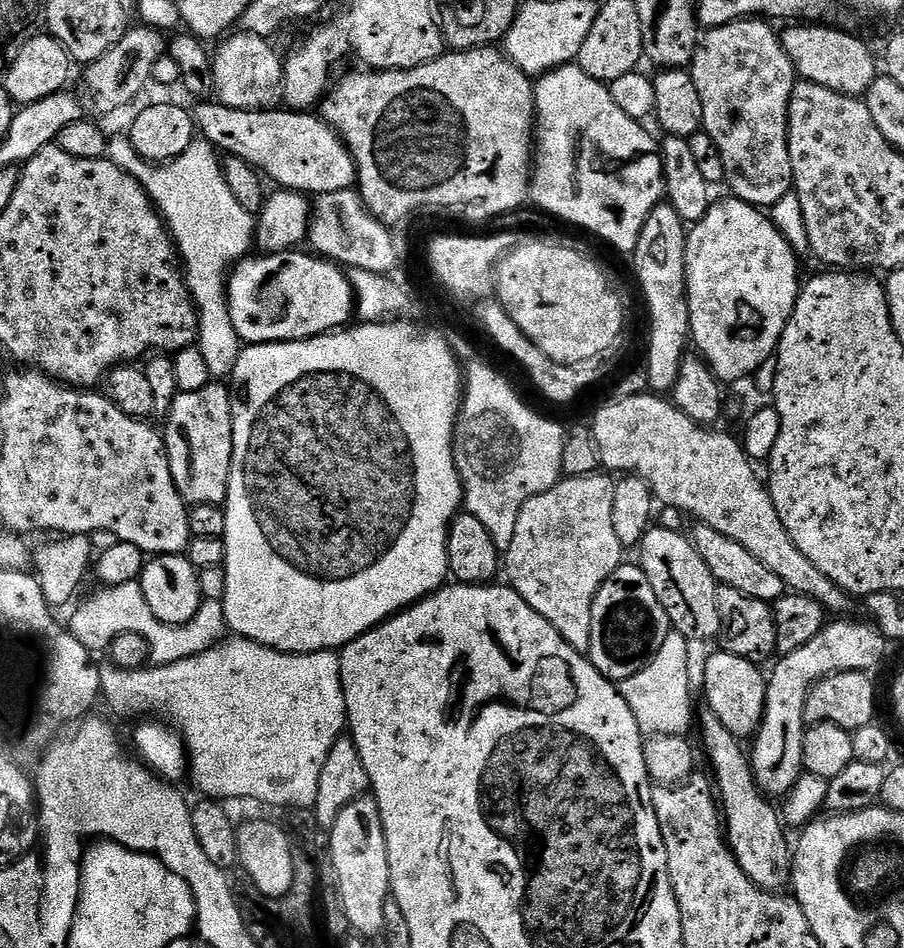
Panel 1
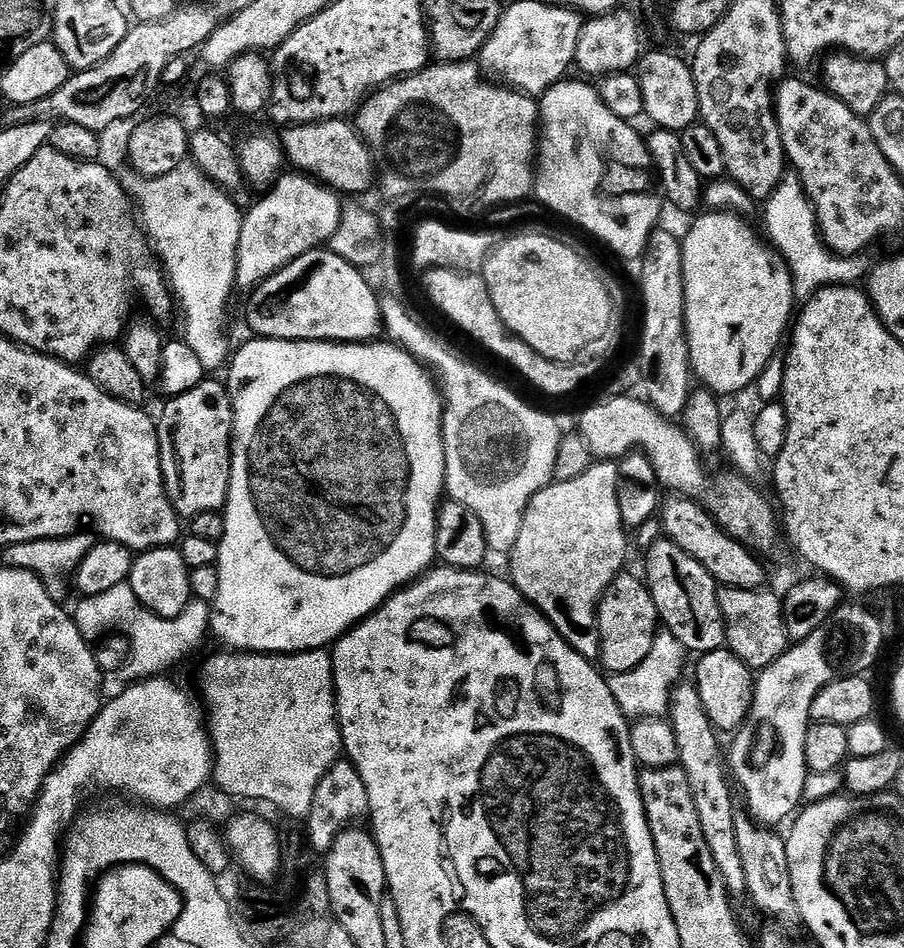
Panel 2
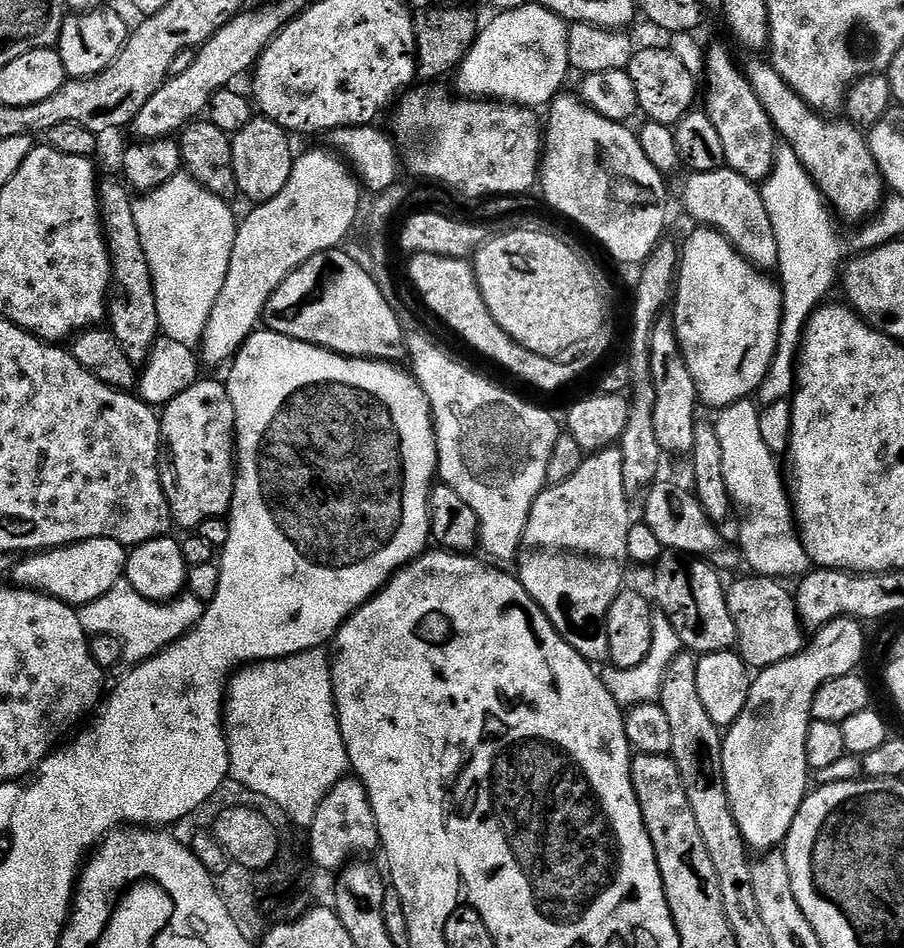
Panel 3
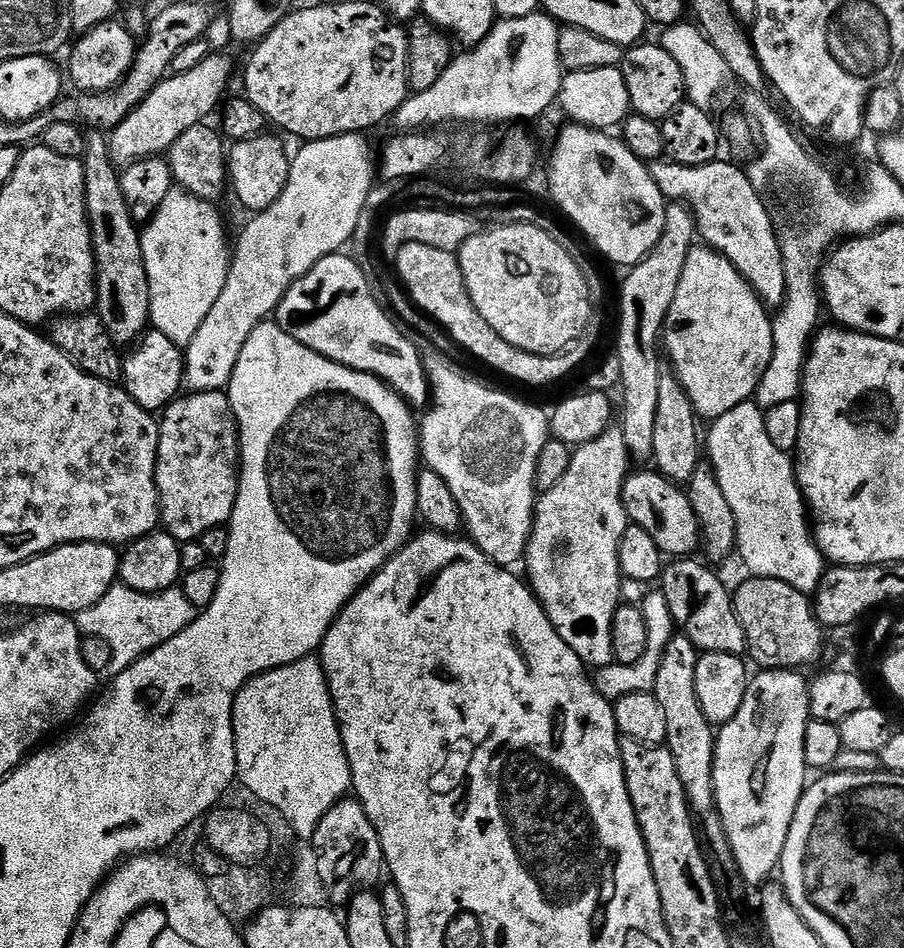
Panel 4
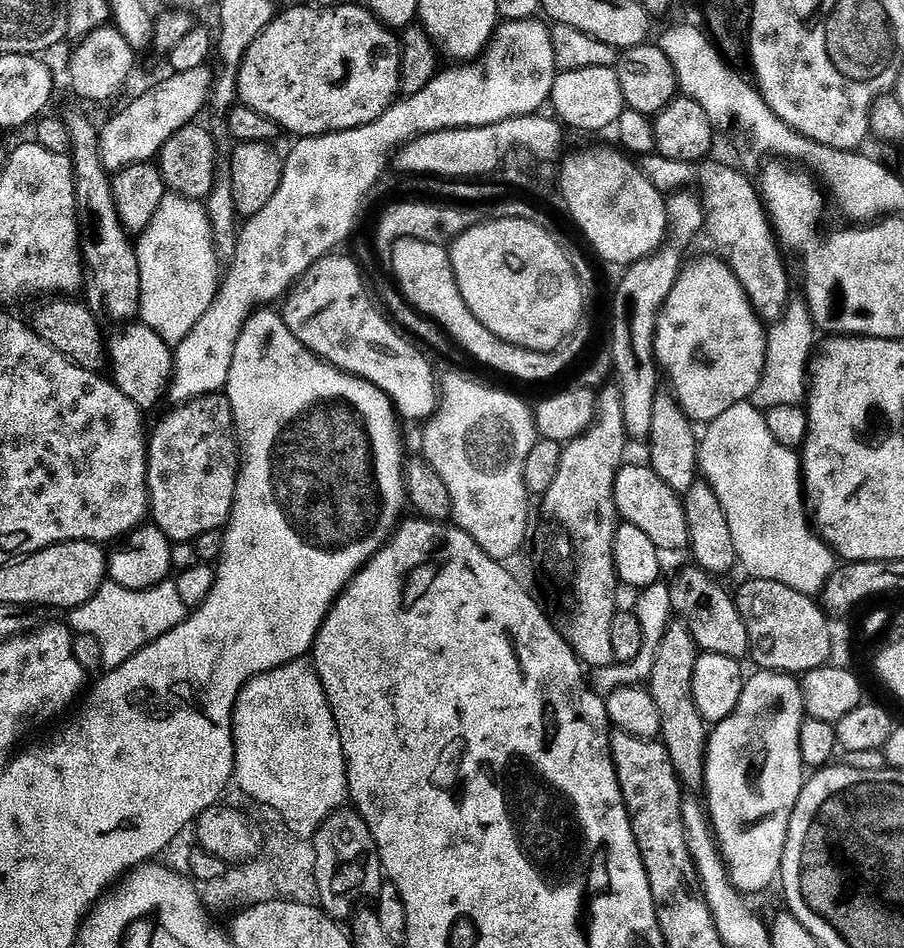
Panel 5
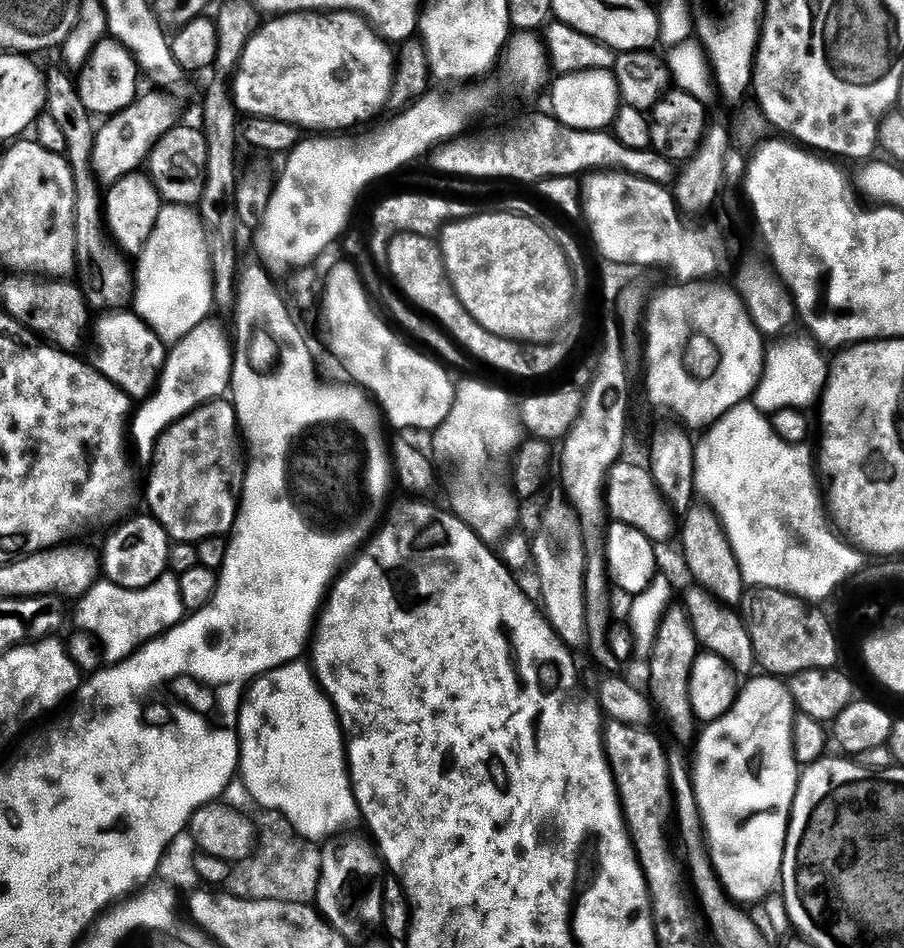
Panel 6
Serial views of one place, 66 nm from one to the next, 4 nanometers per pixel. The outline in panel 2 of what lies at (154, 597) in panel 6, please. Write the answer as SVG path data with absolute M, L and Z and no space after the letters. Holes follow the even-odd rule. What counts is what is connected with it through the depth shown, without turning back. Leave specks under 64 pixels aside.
M125 582L106 590L106 594L94 594L93 596L84 596L81 604L74 608L74 619L78 630L83 634L84 639L89 642L99 641L109 634L119 634L125 636L132 647L132 657L124 667L123 675L129 676L129 681L147 680L153 676L162 676L171 673L171 668L175 664L180 664L187 658L191 652L196 652L204 644L204 639L209 639L212 626L213 605L206 600L193 598L174 618L162 618L148 609L143 602L134 594L131 583Z

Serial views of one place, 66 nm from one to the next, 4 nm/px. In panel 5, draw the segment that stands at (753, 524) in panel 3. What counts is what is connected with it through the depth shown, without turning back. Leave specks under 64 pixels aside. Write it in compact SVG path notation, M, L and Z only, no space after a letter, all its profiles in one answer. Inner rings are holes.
M751 402L735 404L726 414L707 425L708 433L703 433L699 441L699 471L712 488L726 512L730 522L730 534L734 534L734 546L739 563L744 564L749 577L770 582L782 582L799 592L820 594L824 585L837 571L838 556L818 535L809 509L806 507L806 488L802 483L802 460L793 449L774 442L770 426L766 426L764 412Z

